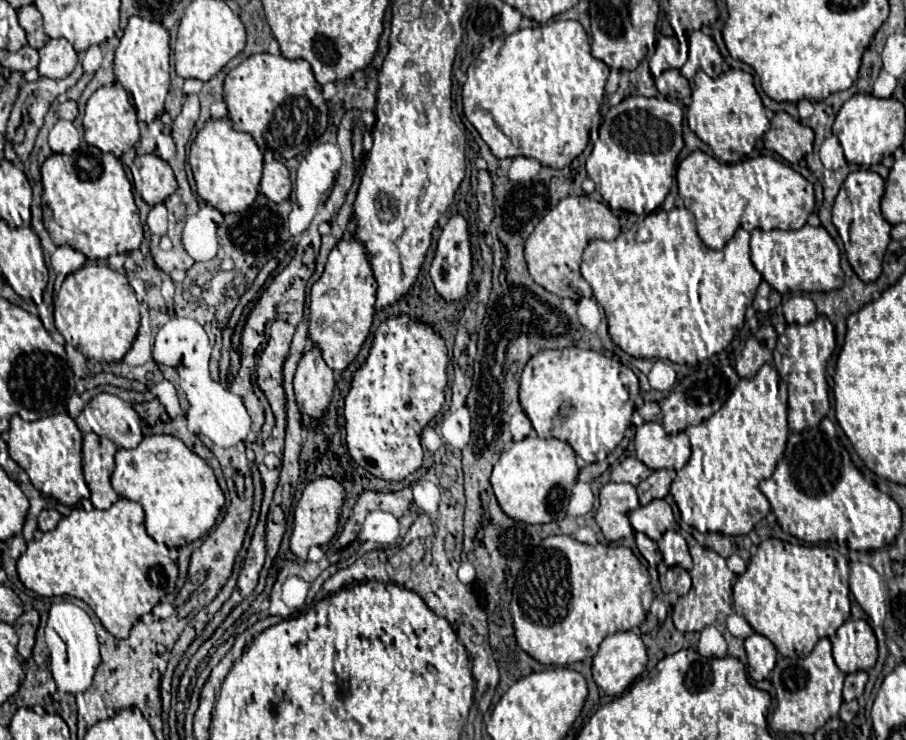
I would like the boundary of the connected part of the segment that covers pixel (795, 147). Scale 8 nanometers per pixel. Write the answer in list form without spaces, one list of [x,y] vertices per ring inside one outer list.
[[[776,112],[770,120],[770,130],[764,134],[764,148],[782,156],[786,162],[796,164],[812,152],[814,132],[802,126],[786,112]]]

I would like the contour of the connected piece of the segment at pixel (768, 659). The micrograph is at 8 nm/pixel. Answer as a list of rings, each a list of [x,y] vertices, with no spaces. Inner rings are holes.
[[[752,634],[744,640],[744,648],[748,654],[748,674],[752,680],[764,680],[776,664],[776,648],[774,644],[760,636]]]

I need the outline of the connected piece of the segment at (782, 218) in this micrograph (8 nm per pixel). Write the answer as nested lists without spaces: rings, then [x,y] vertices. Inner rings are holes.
[[[698,150],[678,164],[676,180],[684,206],[696,216],[700,240],[712,250],[722,250],[734,236],[736,226],[748,232],[754,228],[800,230],[814,210],[814,186],[788,164],[772,156],[722,164],[714,156]]]

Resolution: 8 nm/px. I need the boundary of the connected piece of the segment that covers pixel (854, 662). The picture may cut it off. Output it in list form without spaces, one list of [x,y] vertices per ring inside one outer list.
[[[866,620],[844,622],[830,642],[832,642],[832,654],[836,660],[836,666],[844,674],[854,674],[860,670],[868,672],[876,664],[876,636],[874,636],[874,630],[870,628],[870,624]]]

